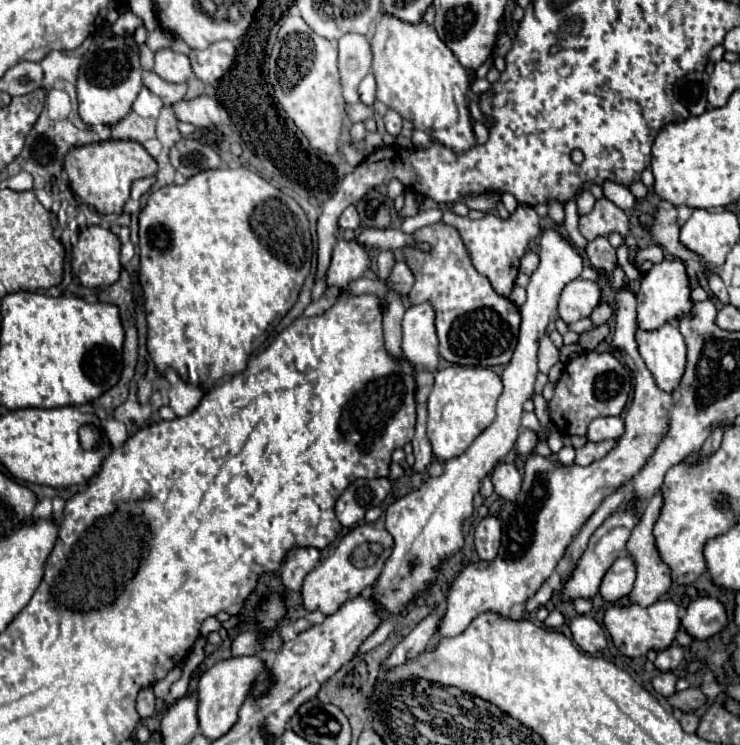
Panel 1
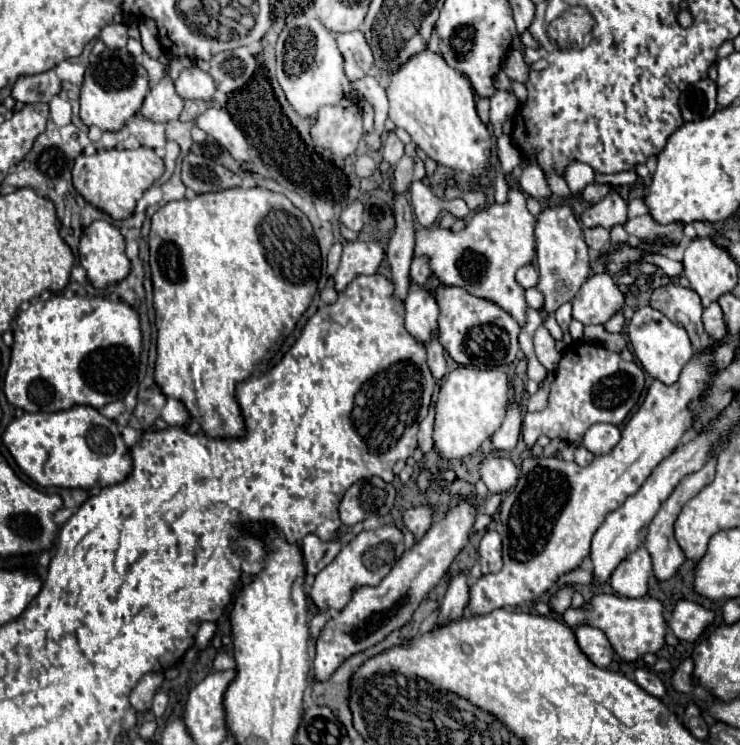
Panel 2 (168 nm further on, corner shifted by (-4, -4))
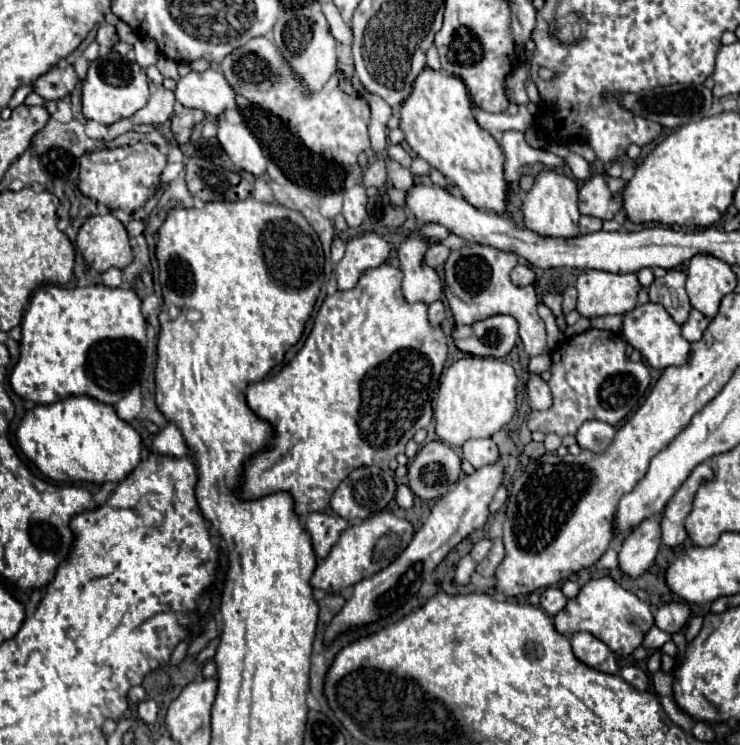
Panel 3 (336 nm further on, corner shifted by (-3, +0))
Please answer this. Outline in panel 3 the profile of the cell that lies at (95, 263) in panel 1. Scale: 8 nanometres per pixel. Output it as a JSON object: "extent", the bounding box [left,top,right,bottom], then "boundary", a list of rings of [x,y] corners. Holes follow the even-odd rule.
{"extent":[75,214,133,272],"boundary":[[[113,214],[91,216],[79,228],[75,245],[97,272],[107,272],[109,268],[123,270],[133,262],[127,230]]]}

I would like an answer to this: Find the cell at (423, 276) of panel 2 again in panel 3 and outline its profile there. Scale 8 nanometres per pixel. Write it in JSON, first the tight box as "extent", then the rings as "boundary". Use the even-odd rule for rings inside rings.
{"extent":[425,244,449,268],"boundary":[[[435,244],[435,246],[431,246],[427,252],[425,252],[425,264],[427,266],[431,266],[431,268],[439,268],[445,260],[447,260],[447,256],[449,256],[449,248],[445,248],[445,246],[441,246],[441,244]]]}

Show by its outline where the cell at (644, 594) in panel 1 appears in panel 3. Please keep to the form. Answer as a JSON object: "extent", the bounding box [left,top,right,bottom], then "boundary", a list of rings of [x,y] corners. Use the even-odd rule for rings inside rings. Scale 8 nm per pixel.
{"extent":[661,464,713,548],"boundary":[[[699,464],[693,468],[689,478],[681,484],[681,488],[675,492],[671,502],[667,502],[663,514],[661,514],[661,542],[669,548],[677,548],[685,542],[685,518],[691,512],[693,494],[697,488],[713,478],[713,470],[707,464]]]}

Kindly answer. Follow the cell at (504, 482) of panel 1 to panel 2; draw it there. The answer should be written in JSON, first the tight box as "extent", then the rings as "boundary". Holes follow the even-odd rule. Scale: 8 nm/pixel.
{"extent":[480,456,518,494],"boundary":[[[484,456],[480,460],[480,478],[492,494],[506,492],[518,482],[518,468],[506,456]]]}

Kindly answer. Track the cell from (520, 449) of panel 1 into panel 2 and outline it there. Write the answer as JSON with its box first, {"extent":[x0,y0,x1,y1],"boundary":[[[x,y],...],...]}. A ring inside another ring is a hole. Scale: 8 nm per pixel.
{"extent":[522,342,646,448],"boundary":[[[572,342],[562,352],[550,386],[550,404],[542,412],[528,412],[522,420],[522,438],[532,448],[538,436],[580,442],[584,432],[596,422],[620,426],[646,386],[644,370],[636,362],[626,362],[618,352],[594,342]]]}

